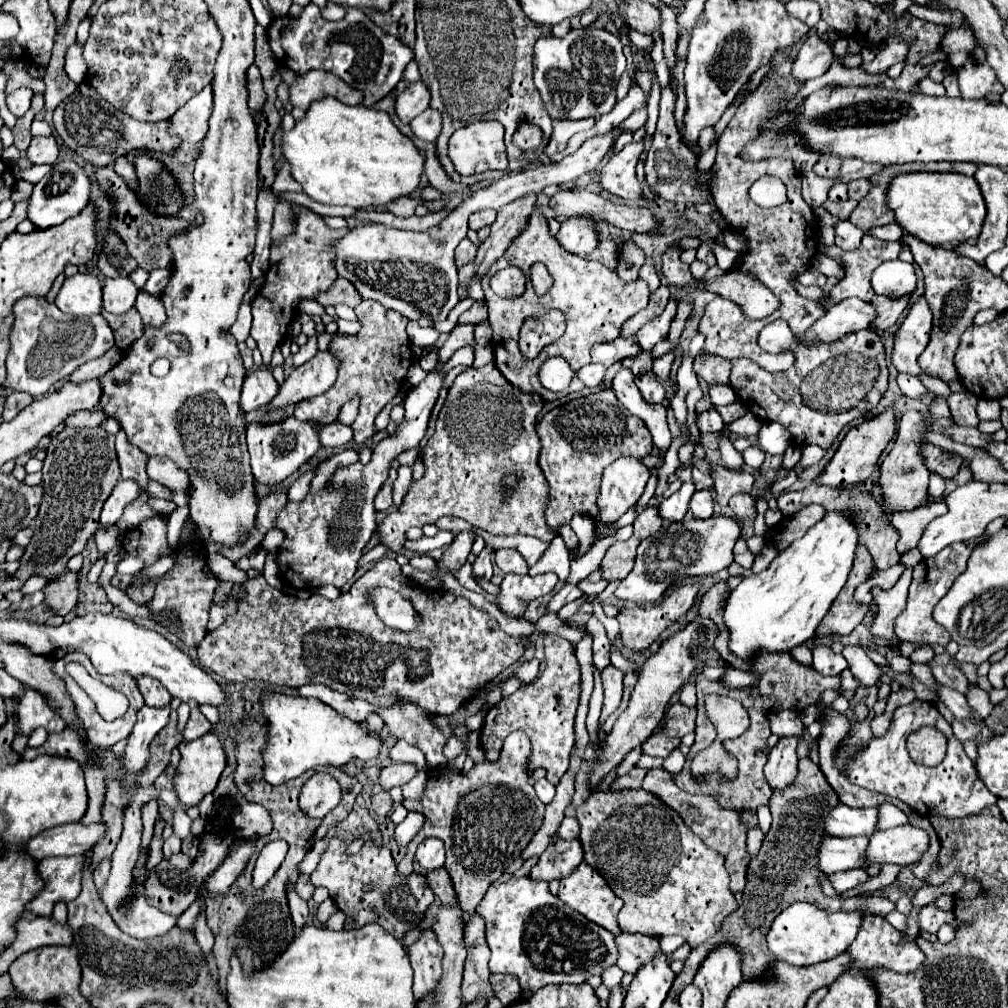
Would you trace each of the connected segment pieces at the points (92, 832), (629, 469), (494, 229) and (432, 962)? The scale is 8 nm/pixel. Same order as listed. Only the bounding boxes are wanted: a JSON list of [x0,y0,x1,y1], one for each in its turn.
[[27,824,107,860],[595,458,651,524],[459,194,537,300],[409,928,443,1000]]

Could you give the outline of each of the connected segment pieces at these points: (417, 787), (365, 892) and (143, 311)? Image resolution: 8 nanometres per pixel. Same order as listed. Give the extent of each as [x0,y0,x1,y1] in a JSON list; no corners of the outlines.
[[403,770,429,800],[311,840,435,940],[135,292,165,326]]

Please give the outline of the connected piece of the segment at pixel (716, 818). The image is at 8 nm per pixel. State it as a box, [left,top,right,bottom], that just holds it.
[643,768,749,892]

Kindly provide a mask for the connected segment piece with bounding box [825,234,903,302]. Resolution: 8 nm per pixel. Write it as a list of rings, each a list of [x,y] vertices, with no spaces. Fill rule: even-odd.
[[[869,234],[863,236],[861,246],[857,250],[841,250],[839,246],[827,246],[825,254],[845,264],[845,278],[831,290],[831,300],[841,302],[849,296],[857,296],[861,300],[873,298],[871,288],[871,274],[873,270],[883,264],[885,260],[893,260],[901,254],[903,244],[897,242],[885,242],[879,238],[873,238]]]

